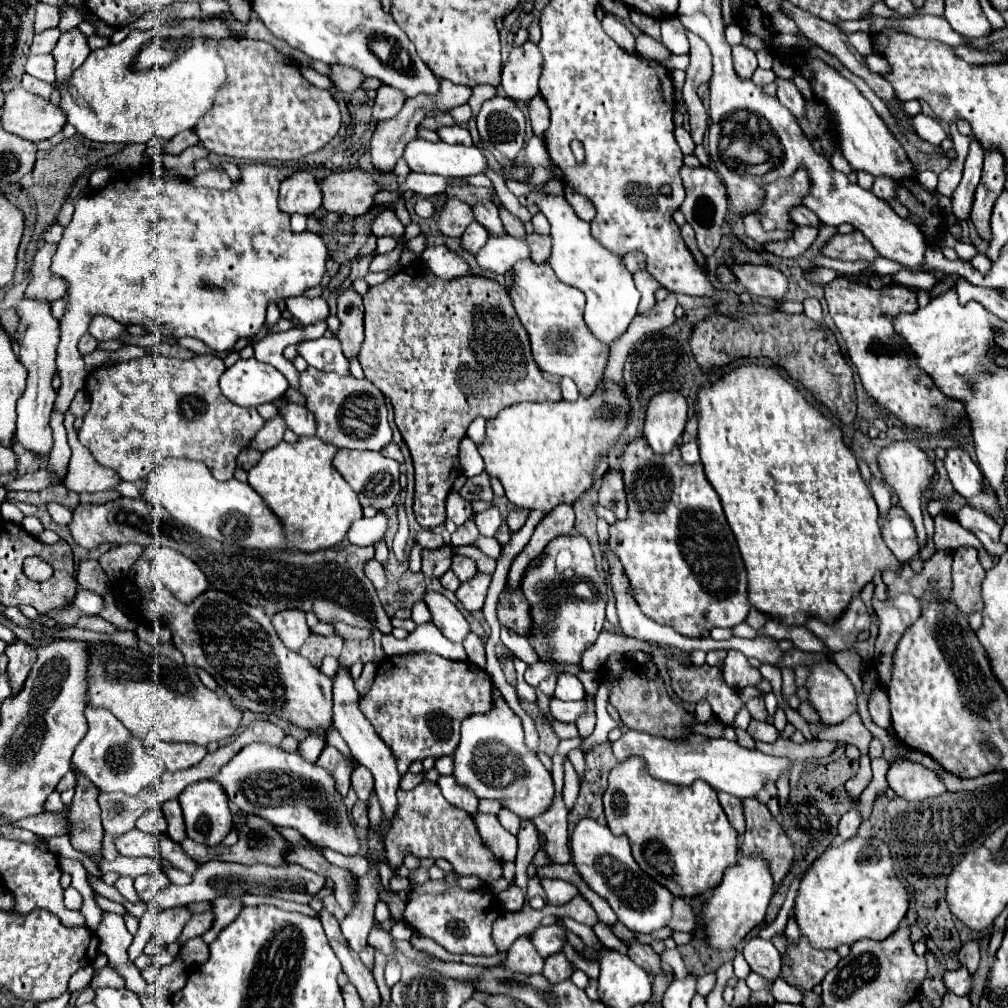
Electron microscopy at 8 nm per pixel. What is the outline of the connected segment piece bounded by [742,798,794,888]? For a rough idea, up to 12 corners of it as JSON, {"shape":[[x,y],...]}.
{"shape":[[744,800],[742,852],[762,856],[778,888],[794,844],[768,808]]}

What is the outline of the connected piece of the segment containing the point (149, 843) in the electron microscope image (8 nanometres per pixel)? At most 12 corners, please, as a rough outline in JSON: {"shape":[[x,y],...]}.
{"shape":[[140,830],[120,836],[120,856],[158,856],[156,838]]}

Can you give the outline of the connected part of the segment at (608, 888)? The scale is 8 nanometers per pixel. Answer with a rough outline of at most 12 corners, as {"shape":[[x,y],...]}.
{"shape":[[582,818],[570,852],[582,880],[632,932],[672,916],[626,836]]}

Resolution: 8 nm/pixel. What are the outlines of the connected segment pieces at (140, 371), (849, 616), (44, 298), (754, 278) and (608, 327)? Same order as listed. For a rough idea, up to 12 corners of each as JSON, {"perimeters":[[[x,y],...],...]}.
{"perimeters":[[[224,362],[96,368],[78,438],[122,480],[174,456],[234,476],[264,418]],[[854,598],[842,620],[828,626],[810,618],[812,630],[830,650],[848,650],[858,632],[870,628],[870,612]],[[44,244],[24,298],[52,304],[66,284],[50,272],[56,244]],[[724,260],[750,294],[782,300],[786,276],[772,266]],[[560,194],[550,266],[586,296],[584,320],[612,344],[638,312],[640,292],[620,254],[602,248]]]}

